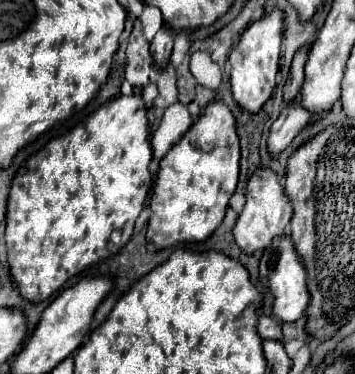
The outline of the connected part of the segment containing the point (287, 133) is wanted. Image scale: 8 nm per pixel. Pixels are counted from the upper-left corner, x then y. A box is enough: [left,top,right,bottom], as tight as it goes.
[268,101,310,157]

